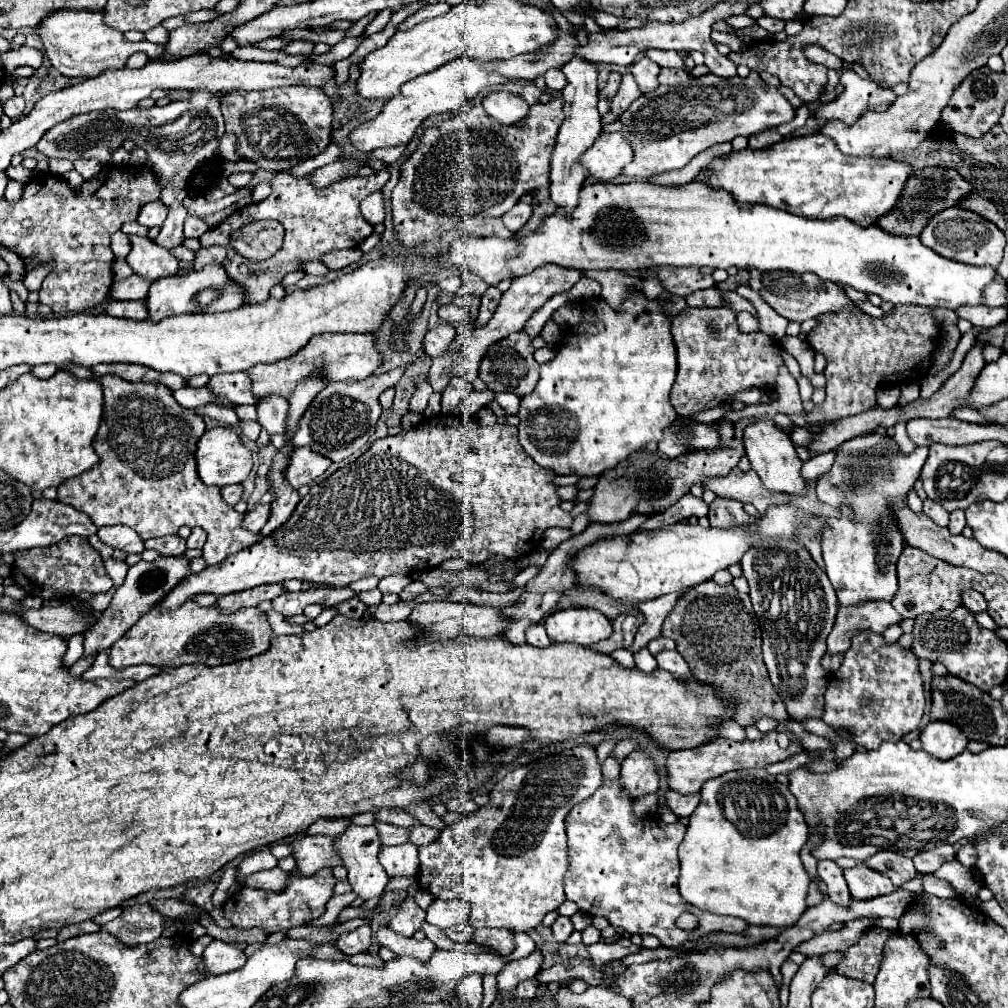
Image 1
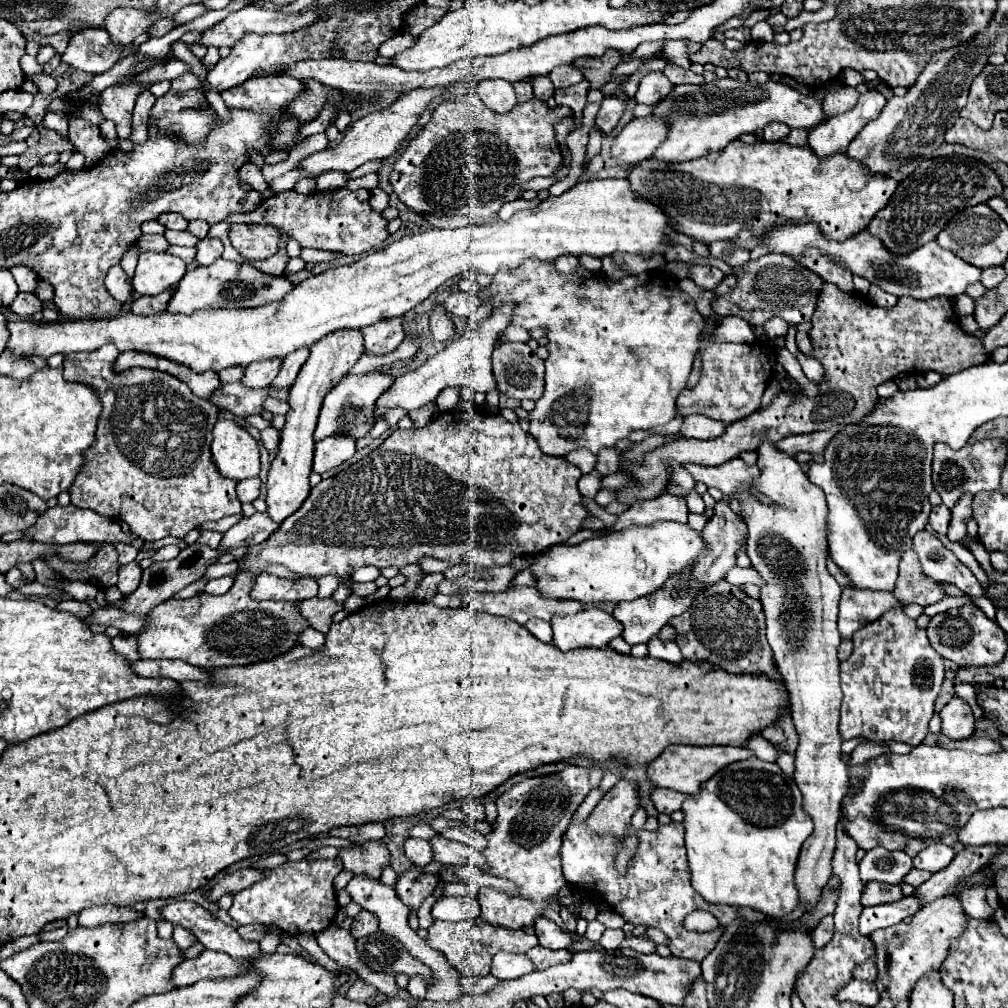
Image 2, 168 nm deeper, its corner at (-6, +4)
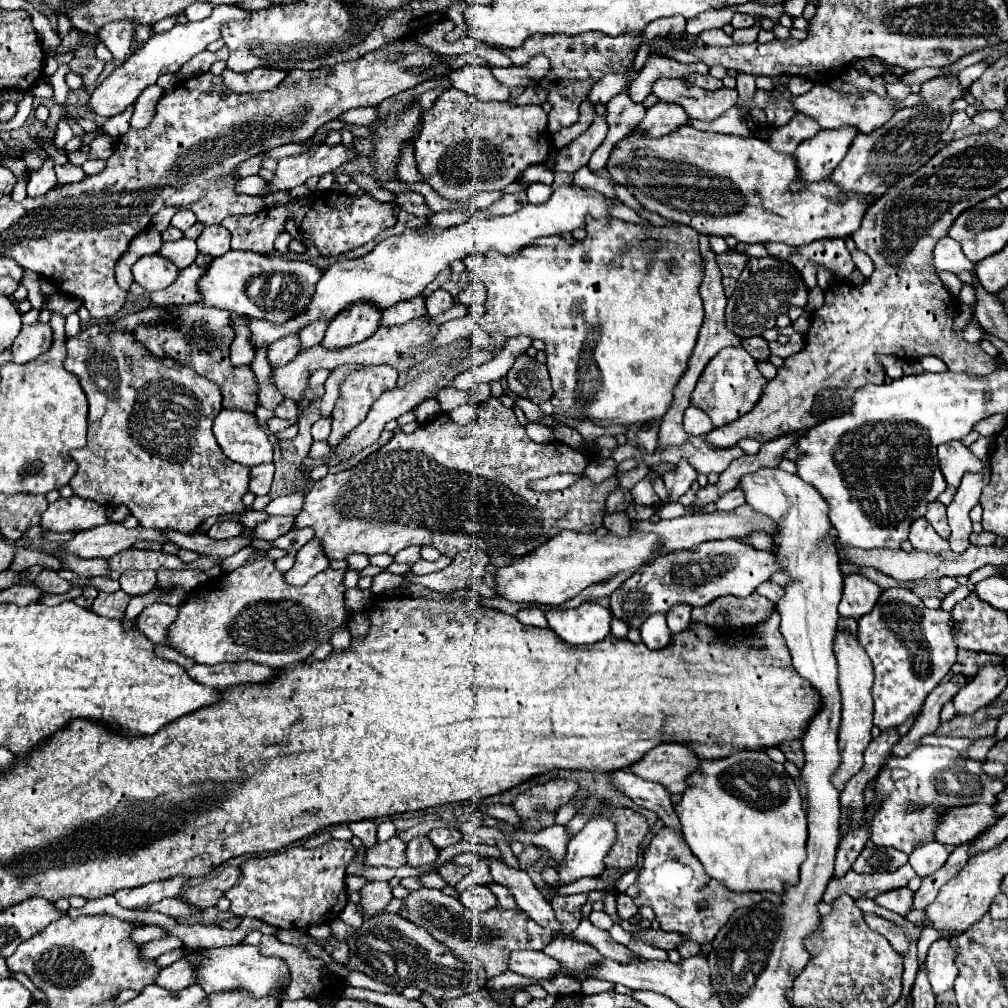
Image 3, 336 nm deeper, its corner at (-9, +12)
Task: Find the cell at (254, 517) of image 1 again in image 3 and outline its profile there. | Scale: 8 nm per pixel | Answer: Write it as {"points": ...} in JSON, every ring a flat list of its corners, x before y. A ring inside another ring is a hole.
{"points":[[269,516,265,522,257,524,253,530,245,530,243,534,249,534,251,538,261,538,261,540,275,540,277,536,287,534,293,528,293,516]]}

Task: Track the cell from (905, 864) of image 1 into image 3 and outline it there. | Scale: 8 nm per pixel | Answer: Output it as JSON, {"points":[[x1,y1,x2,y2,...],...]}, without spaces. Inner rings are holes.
{"points":[[865,848,853,864,853,870,859,874,871,872,895,872,899,866,907,864,907,854,897,848]]}

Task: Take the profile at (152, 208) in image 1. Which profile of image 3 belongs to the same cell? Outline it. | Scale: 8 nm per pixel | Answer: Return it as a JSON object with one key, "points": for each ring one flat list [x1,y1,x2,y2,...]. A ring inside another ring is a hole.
{"points":[[179,210,173,218,171,218,171,226,175,226,175,228,179,228,179,230,187,230,187,228,191,228,193,224,195,224,195,214,191,212,191,210]]}

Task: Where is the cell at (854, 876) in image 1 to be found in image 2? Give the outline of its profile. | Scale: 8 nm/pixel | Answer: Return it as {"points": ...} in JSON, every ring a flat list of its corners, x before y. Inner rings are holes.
{"points":[[872,882,866,884,864,892,862,892,862,906,878,906,878,904,888,904,888,902,896,902,902,898,902,890,896,884,880,884,880,882]]}

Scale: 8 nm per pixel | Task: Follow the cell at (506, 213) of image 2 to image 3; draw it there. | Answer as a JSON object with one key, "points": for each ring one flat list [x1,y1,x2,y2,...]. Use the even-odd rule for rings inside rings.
{"points":[[531,184,527,188,527,200,531,204,543,204,549,196,551,196,553,188,551,186,545,186,545,184]]}

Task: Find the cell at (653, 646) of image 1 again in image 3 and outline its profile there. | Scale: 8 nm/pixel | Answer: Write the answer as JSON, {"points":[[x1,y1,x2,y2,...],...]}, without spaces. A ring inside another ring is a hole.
{"points":[[679,604,679,606,671,608,671,612,667,612,667,624,673,634,687,630,691,624,691,606]]}

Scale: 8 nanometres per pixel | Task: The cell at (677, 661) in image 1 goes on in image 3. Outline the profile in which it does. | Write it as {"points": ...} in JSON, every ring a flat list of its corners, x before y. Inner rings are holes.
{"points":[[655,614,655,616,649,616,649,620,643,622,641,626,641,638,643,642,653,648,653,650,661,650,665,648,667,644,671,644,671,630,667,628,667,622,665,622,665,614]]}

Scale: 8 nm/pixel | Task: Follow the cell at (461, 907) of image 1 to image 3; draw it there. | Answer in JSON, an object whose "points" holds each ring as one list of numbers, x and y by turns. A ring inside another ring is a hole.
{"points":[[471,886,469,890,465,890,461,894,461,902,471,908,473,912,485,912,493,906,497,906,497,898,495,894,489,890,489,886]]}

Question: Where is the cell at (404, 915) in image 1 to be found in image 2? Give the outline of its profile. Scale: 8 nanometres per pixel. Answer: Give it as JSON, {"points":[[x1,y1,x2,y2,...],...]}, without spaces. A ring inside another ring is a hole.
{"points":[[410,866,396,882,396,894,408,908,420,908,426,896,430,896,438,884,438,874,426,874,422,866]]}

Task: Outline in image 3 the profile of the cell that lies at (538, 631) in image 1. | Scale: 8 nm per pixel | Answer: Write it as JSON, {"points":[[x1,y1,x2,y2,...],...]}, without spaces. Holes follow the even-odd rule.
{"points":[[525,608,517,614,517,618,527,624,527,626,537,626,537,628,547,628,547,620,545,614,539,608]]}

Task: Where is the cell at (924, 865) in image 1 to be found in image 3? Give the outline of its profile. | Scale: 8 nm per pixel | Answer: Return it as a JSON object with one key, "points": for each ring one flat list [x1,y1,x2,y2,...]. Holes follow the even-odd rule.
{"points":[[933,840,915,848,915,852,911,852,909,856,909,864,921,878,925,878,935,870,939,870,947,862,947,858,949,858,949,852,945,844,939,844,937,840]]}

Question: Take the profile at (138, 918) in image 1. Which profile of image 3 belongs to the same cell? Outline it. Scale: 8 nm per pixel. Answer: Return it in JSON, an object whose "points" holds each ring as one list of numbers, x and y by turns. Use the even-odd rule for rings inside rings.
{"points":[[251,930,241,944,253,944,259,946,259,952,263,956,277,956,283,958,291,968,291,984,287,988,287,998,305,998,315,992,323,994,337,994,337,978,327,972,327,966,323,966,323,960,307,954,301,946,285,944,277,940,277,936,267,936,259,930]]}

